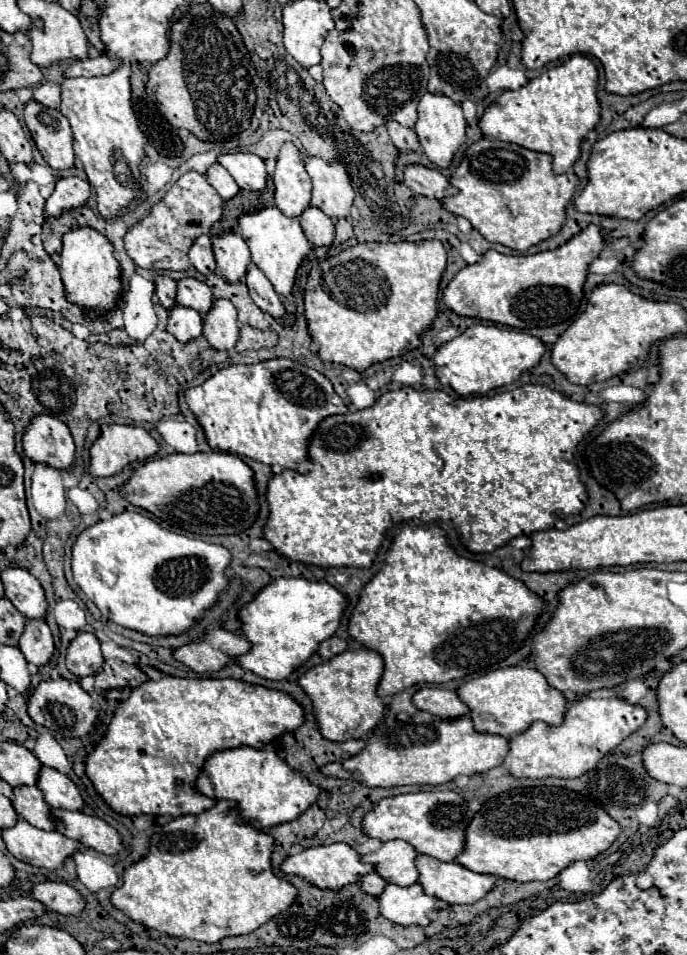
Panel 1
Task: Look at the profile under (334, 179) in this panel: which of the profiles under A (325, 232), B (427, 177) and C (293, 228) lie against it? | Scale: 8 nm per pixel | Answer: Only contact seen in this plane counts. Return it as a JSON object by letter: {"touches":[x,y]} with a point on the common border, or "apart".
{"A":{"touches":[322,211]},"B":"apart","C":"apart"}

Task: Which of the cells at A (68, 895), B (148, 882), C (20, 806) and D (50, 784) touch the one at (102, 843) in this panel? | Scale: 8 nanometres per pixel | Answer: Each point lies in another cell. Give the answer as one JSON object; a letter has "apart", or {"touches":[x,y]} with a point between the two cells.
{"A":"apart","B":"apart","C":{"touches":[52,819]},"D":{"touches":[67,808]}}

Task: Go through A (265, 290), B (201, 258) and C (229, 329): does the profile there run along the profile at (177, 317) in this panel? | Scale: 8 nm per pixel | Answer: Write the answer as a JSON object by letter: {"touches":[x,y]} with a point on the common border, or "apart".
{"A":"apart","B":"apart","C":{"touches":[201,324]}}

